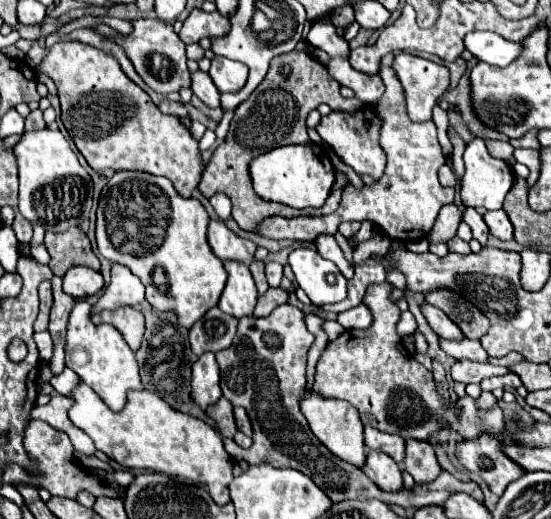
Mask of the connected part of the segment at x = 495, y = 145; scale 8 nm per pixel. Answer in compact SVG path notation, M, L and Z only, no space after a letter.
M486 140L486 148L492 156L496 158L502 158L502 160L508 160L508 164L514 164L514 158L512 158L512 144L510 142L502 142L502 140Z

